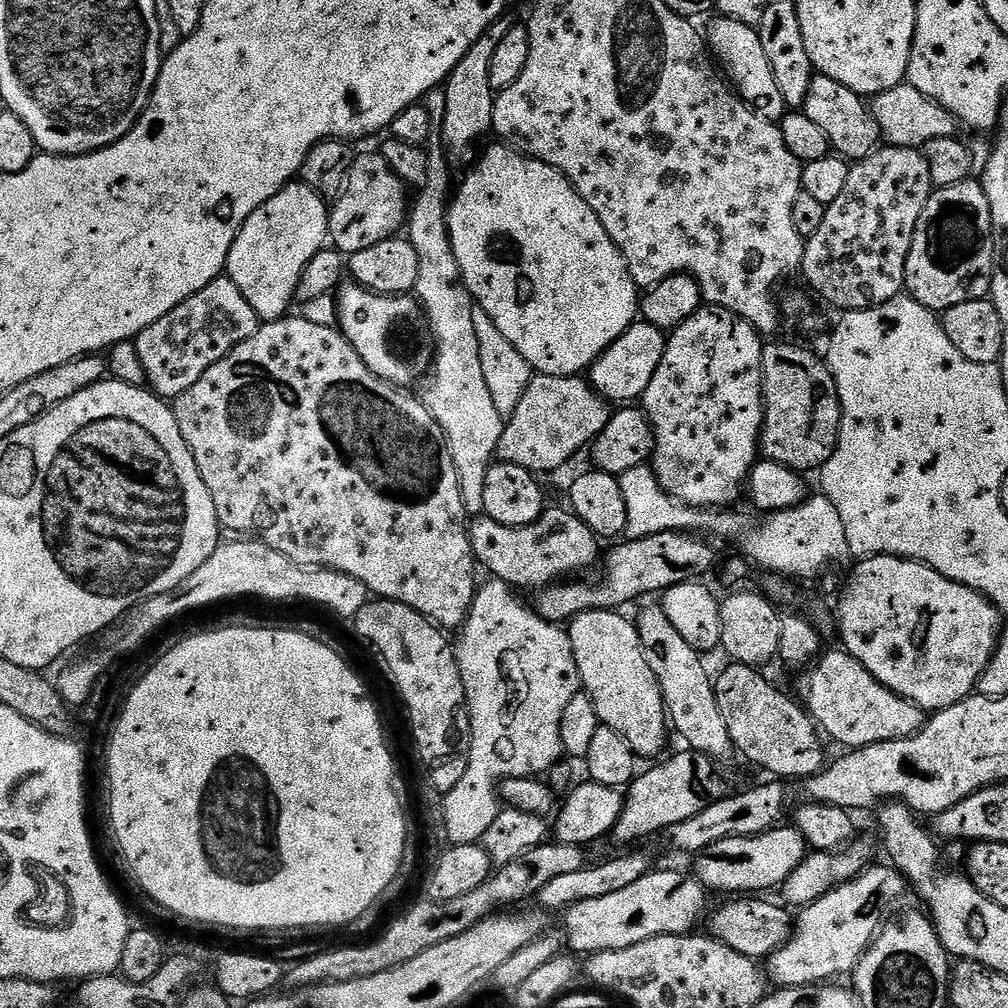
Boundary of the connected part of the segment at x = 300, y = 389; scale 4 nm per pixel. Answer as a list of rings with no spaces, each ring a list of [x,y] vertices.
[[[287,314],[278,320],[261,323],[260,328],[246,342],[234,346],[226,358],[214,362],[210,370],[190,386],[174,401],[176,421],[186,438],[186,446],[194,454],[194,462],[214,498],[214,510],[220,519],[221,529],[228,528],[232,534],[247,534],[259,538],[274,550],[286,554],[298,564],[313,568],[333,568],[352,578],[358,578],[373,597],[385,600],[397,600],[409,604],[414,610],[428,617],[441,629],[459,629],[468,611],[478,587],[476,572],[478,565],[470,542],[470,514],[462,502],[462,490],[458,486],[458,470],[454,458],[448,449],[448,440],[442,426],[430,414],[423,399],[411,396],[411,391],[403,387],[380,380],[362,362],[354,346],[344,337],[344,333],[328,324],[319,324],[316,320],[307,320],[304,316]]]

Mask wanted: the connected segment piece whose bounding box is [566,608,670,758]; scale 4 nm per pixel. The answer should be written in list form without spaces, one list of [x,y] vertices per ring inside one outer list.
[[[594,608],[572,617],[566,631],[574,650],[574,662],[578,666],[583,691],[594,702],[594,710],[598,710],[601,725],[623,732],[626,742],[630,742],[637,757],[659,757],[659,752],[668,744],[668,732],[670,736],[670,721],[668,710],[664,706],[664,695],[658,686],[658,678],[654,678],[654,670],[650,670],[650,662],[646,662],[646,654],[642,650],[635,623],[629,617],[627,620],[620,615],[624,614],[606,608]]]

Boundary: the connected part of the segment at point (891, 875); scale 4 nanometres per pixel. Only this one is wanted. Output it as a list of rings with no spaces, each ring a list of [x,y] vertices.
[[[869,866],[854,879],[845,880],[843,884],[838,884],[835,888],[831,888],[831,890],[825,894],[825,896],[818,898],[813,904],[807,905],[807,907],[801,911],[804,912],[801,914],[801,916],[797,915],[795,917],[792,936],[790,939],[786,941],[785,944],[781,944],[780,947],[777,948],[776,951],[770,956],[768,956],[766,960],[766,976],[771,983],[773,980],[775,983],[773,985],[781,988],[797,988],[803,984],[818,984],[821,982],[831,981],[833,978],[840,978],[836,976],[842,975],[843,972],[845,972],[845,974],[851,973],[853,969],[855,969],[857,962],[864,957],[864,951],[870,947],[872,941],[876,938],[876,933],[880,931],[882,925],[885,923],[886,917],[884,917],[884,915],[886,915],[887,912],[890,911],[900,899],[903,898],[904,886],[906,888],[906,879],[903,873],[899,872],[899,870],[897,870],[894,866],[887,866],[888,868],[876,867],[877,866]]]

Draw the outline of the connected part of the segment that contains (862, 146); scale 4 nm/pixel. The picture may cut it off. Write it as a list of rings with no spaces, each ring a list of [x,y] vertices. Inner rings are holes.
[[[819,74],[813,75],[802,111],[805,116],[810,118],[810,122],[814,122],[814,126],[818,126],[818,130],[822,130],[828,136],[829,145],[849,162],[865,160],[881,147],[880,127],[872,116],[871,107],[854,90],[842,86],[842,82],[834,82],[834,78]]]

